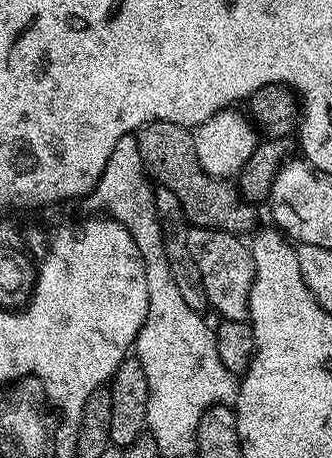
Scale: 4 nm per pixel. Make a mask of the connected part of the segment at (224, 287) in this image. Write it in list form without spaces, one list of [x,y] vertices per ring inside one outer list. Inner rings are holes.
[[[188,227],[188,250],[192,250],[192,258],[196,258],[196,266],[200,266],[200,278],[204,278],[204,290],[206,291],[206,303],[212,309],[215,308],[217,314],[223,320],[246,320],[250,314],[250,291],[254,281],[254,255],[250,253],[249,247],[244,243],[241,244],[239,237],[232,232],[222,232],[219,228],[196,228]]]

